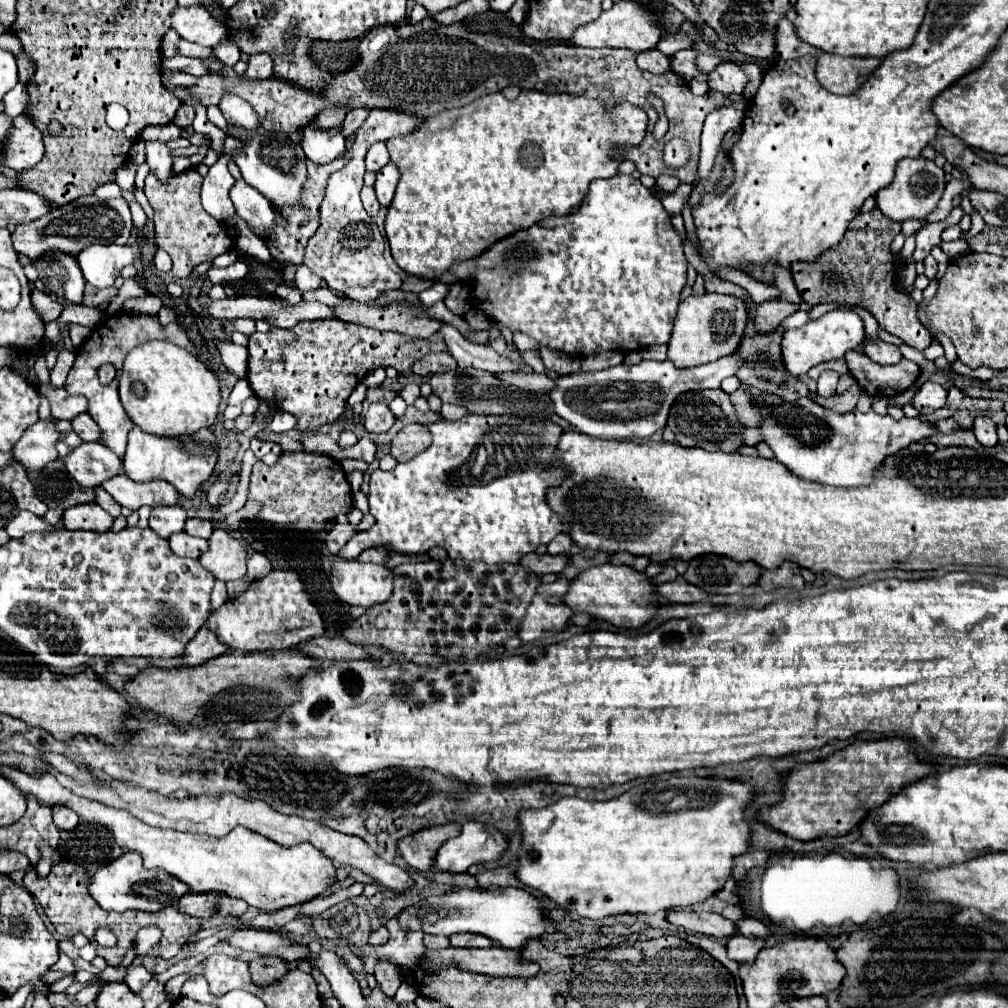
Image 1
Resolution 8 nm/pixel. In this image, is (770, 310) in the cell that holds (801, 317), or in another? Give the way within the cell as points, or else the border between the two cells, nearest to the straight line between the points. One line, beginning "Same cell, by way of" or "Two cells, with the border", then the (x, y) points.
Two cells, with the border (778, 328), (781, 325), (781, 323), (787, 317), (789, 317), (789, 315), (795, 314), (797, 311), (800, 311)

